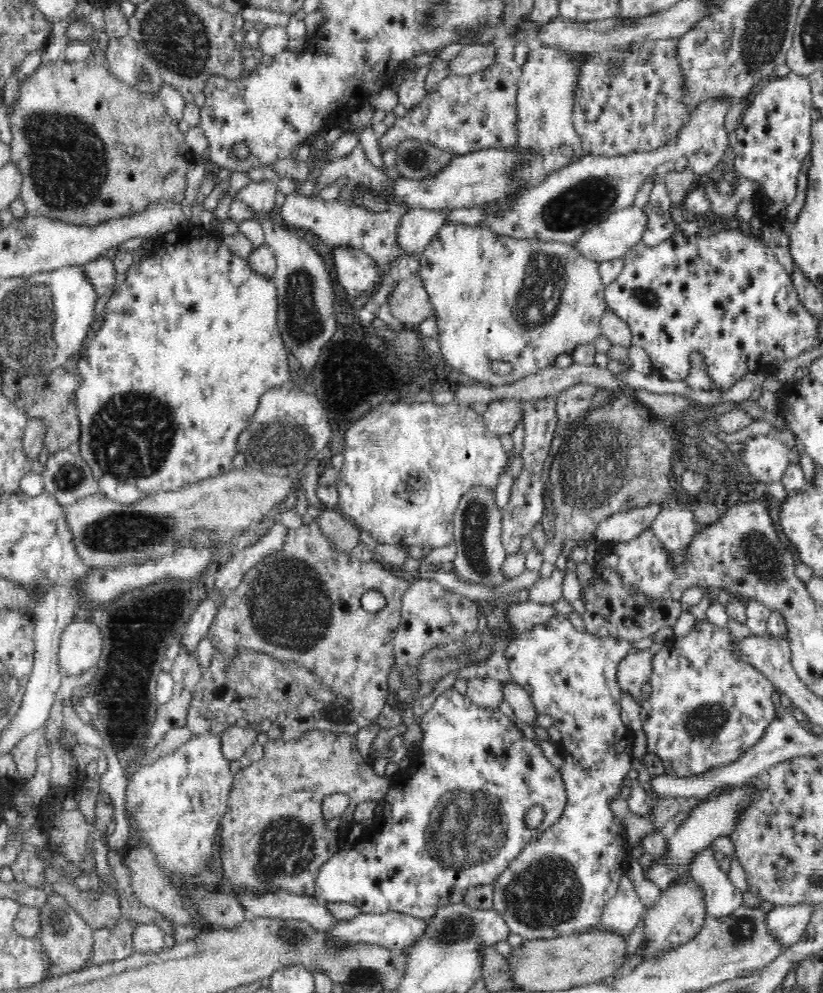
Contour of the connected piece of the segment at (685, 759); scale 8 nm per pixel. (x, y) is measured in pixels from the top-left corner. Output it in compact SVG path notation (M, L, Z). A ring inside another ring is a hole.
M705 619L697 623L690 634L667 639L654 656L652 674L648 680L652 691L649 698L641 703L640 717L648 752L661 759L666 775L676 778L702 777L712 770L734 764L746 750L760 742L776 718L772 683L749 664L737 660L731 640L727 627Z

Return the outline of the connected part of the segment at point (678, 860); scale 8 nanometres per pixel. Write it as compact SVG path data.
M732 785L729 789L720 792L716 798L707 798L698 804L688 817L677 826L677 830L668 838L668 852L664 856L664 860L653 862L649 869L644 871L644 876L650 881L654 881L662 890L669 888L670 884L675 884L683 876L689 868L691 858L702 849L712 846L712 842L720 836L728 836L736 822L736 812L740 810L740 806L744 806L749 802L749 796L752 794L752 787L748 785Z

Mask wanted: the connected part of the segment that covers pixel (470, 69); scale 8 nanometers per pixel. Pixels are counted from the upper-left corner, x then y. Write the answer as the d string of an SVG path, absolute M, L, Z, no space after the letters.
M471 45L462 48L456 58L447 62L449 75L468 76L476 71L486 69L495 62L496 50L493 45Z

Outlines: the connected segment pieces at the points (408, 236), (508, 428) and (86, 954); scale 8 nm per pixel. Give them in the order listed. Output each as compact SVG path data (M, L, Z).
M412 209L401 213L400 224L396 228L396 244L402 254L420 254L438 228L447 222L448 210Z
M496 400L490 402L483 419L488 432L500 438L500 436L514 436L514 428L517 422L522 419L523 410L520 407L520 400Z
M57 893L50 894L48 902L42 906L42 933L38 937L59 973L74 973L93 964L94 930L87 925L79 912L80 908L68 904L67 899Z

